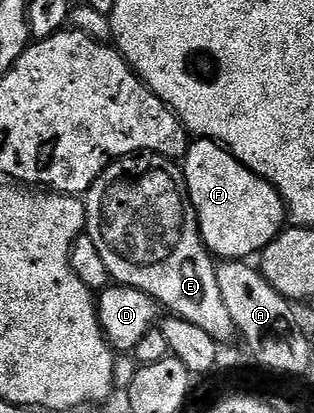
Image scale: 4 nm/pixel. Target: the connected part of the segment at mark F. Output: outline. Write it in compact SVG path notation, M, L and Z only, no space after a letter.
M207 139L193 140L182 158L182 168L192 206L200 220L200 240L204 242L213 258L225 261L252 259L263 253L264 248L280 236L286 225L286 210L280 192L266 178L247 169L220 142Z

